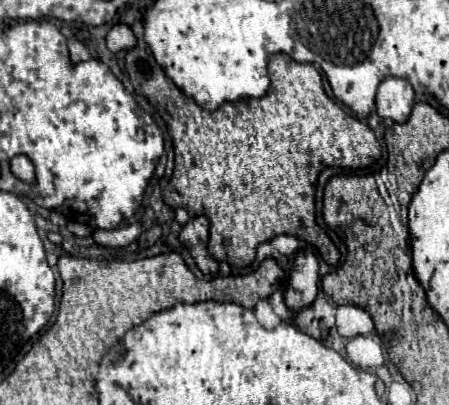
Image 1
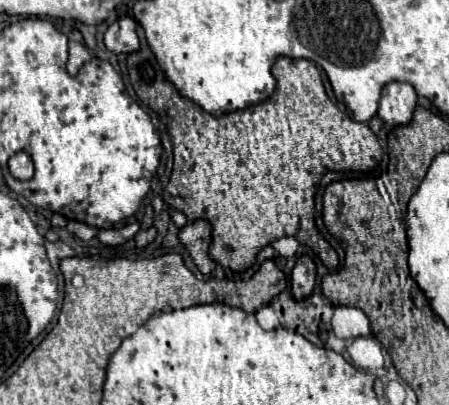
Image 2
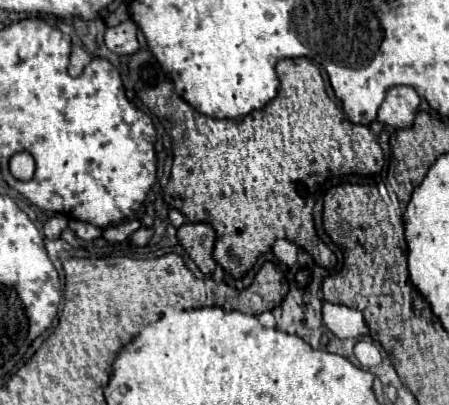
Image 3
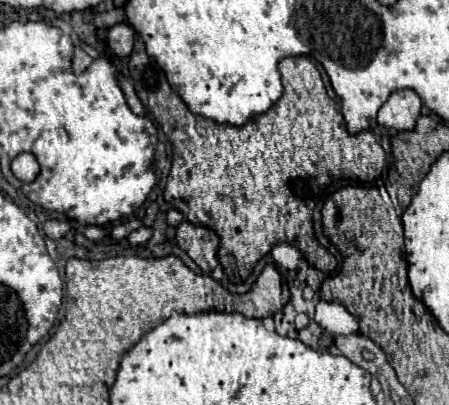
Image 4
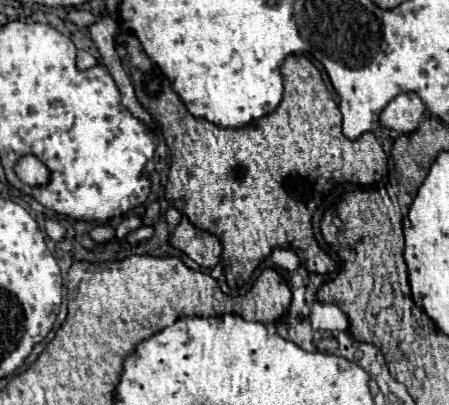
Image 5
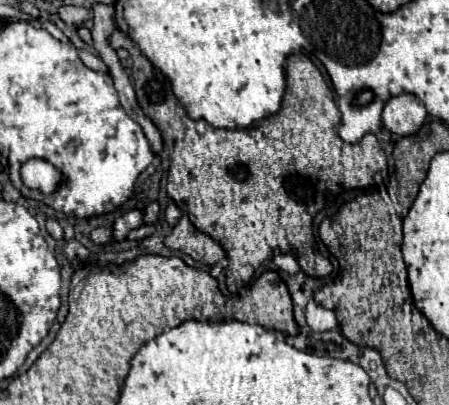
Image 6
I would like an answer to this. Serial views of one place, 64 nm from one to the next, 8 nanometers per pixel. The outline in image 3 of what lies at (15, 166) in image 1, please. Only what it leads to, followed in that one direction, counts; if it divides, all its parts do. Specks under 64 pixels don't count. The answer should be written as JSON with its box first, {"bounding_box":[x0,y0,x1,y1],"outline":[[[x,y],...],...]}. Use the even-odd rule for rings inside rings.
{"bounding_box":[9,152,35,180],"outline":[[[28,152],[16,153],[9,161],[9,169],[18,180],[30,180],[34,176],[35,161]]]}

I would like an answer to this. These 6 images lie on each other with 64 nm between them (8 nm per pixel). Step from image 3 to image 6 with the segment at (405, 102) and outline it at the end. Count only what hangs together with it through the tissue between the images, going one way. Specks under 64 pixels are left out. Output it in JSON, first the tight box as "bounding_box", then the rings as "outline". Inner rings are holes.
{"bounding_box":[382,94,428,136],"outline":[[[414,94],[392,96],[384,104],[382,124],[386,130],[390,130],[398,136],[416,134],[424,126],[426,120],[428,120],[428,112]]]}

